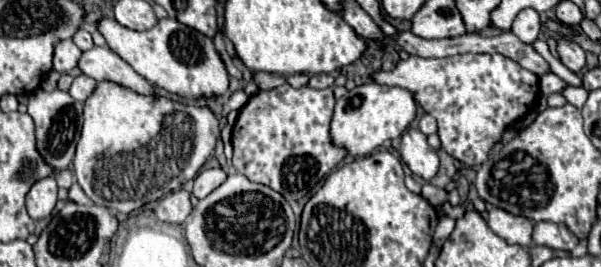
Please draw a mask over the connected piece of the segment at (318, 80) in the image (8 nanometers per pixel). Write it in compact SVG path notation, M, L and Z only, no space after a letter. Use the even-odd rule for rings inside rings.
M312 75L308 81L312 89L326 89L326 87L332 87L332 83L334 83L332 75Z

